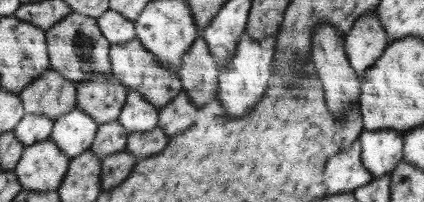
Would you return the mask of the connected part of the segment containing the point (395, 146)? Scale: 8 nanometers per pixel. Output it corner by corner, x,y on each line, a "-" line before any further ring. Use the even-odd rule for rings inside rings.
363,130
358,140
362,143
363,164
374,179
394,172
403,158
403,135
394,130

